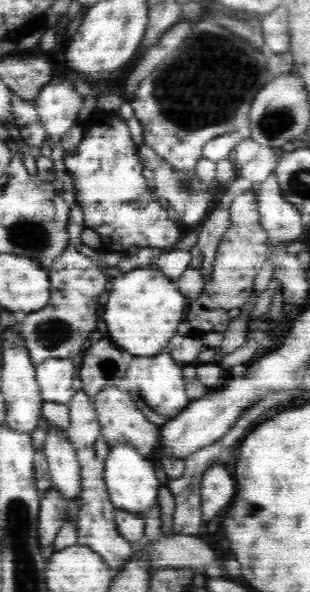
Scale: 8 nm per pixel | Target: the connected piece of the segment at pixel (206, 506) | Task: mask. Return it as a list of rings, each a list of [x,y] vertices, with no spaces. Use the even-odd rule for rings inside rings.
[[[222,462],[214,463],[201,480],[201,509],[205,522],[212,520],[222,508],[229,506],[234,498],[236,486],[234,478],[230,476],[228,466]]]

